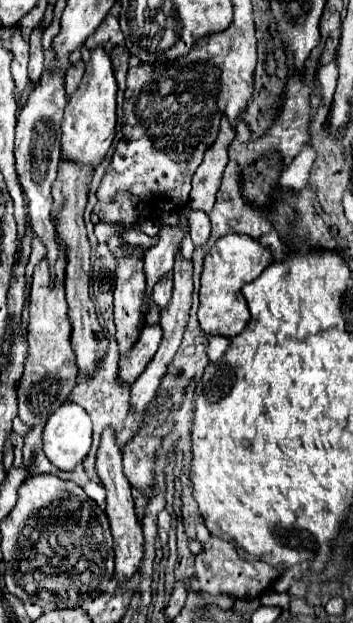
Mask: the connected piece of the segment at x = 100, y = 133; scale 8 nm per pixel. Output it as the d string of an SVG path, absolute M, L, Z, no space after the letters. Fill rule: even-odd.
M97 48L91 52L91 60L85 68L85 76L77 92L69 98L69 104L65 106L65 116L61 124L63 158L79 166L87 164L93 168L97 168L105 160L105 154L115 138L115 122L117 122L115 94L117 94L117 82L113 76L111 60L103 48Z

